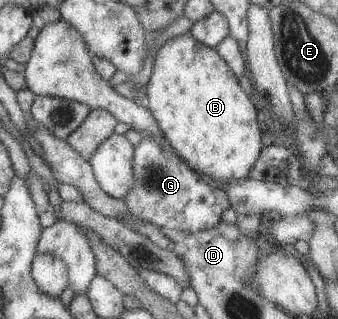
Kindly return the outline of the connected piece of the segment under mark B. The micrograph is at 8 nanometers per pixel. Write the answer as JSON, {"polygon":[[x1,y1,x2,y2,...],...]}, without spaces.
{"polygon":[[191,30,174,36,156,51,152,75,146,85,147,107,158,120,175,151,194,171,212,176,216,181,234,182,248,178,265,148,258,109,244,93,237,74,217,48,198,41]]}

